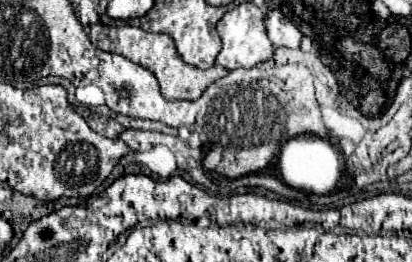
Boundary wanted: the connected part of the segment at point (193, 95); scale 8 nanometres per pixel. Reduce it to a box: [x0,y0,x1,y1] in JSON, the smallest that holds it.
[90,24,226,100]

